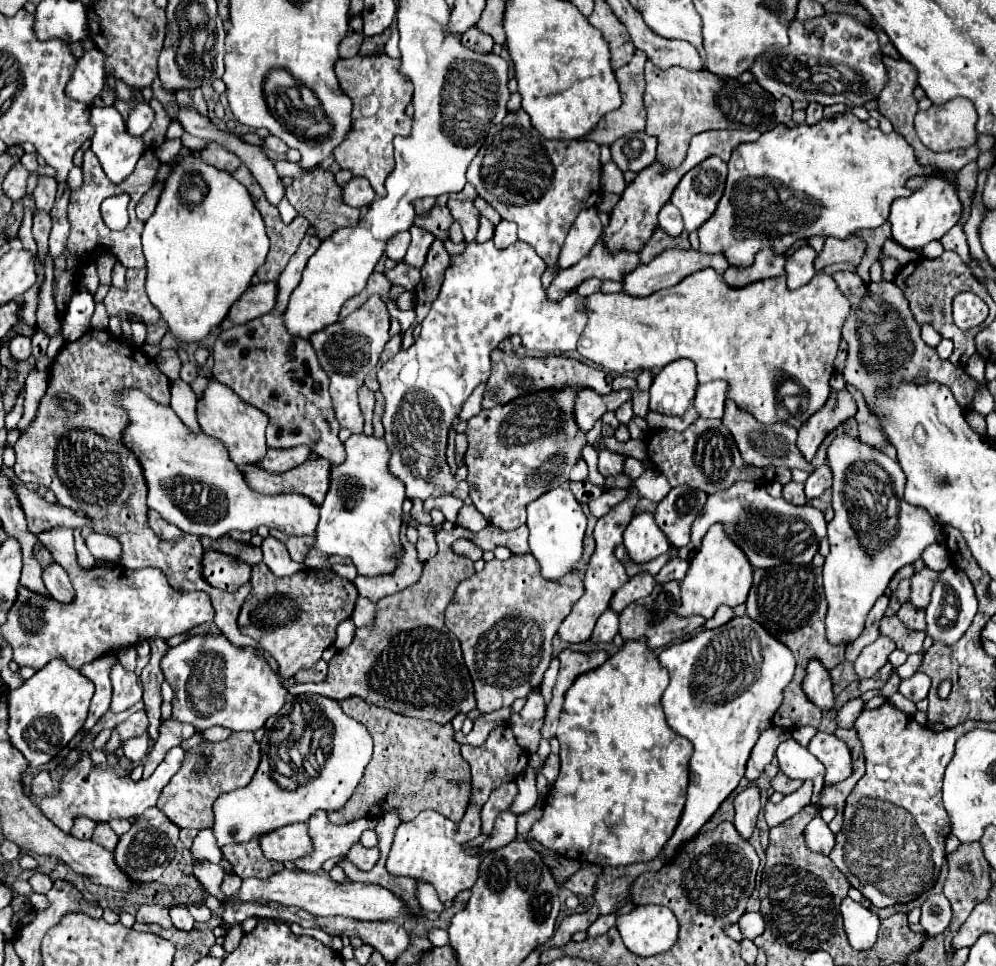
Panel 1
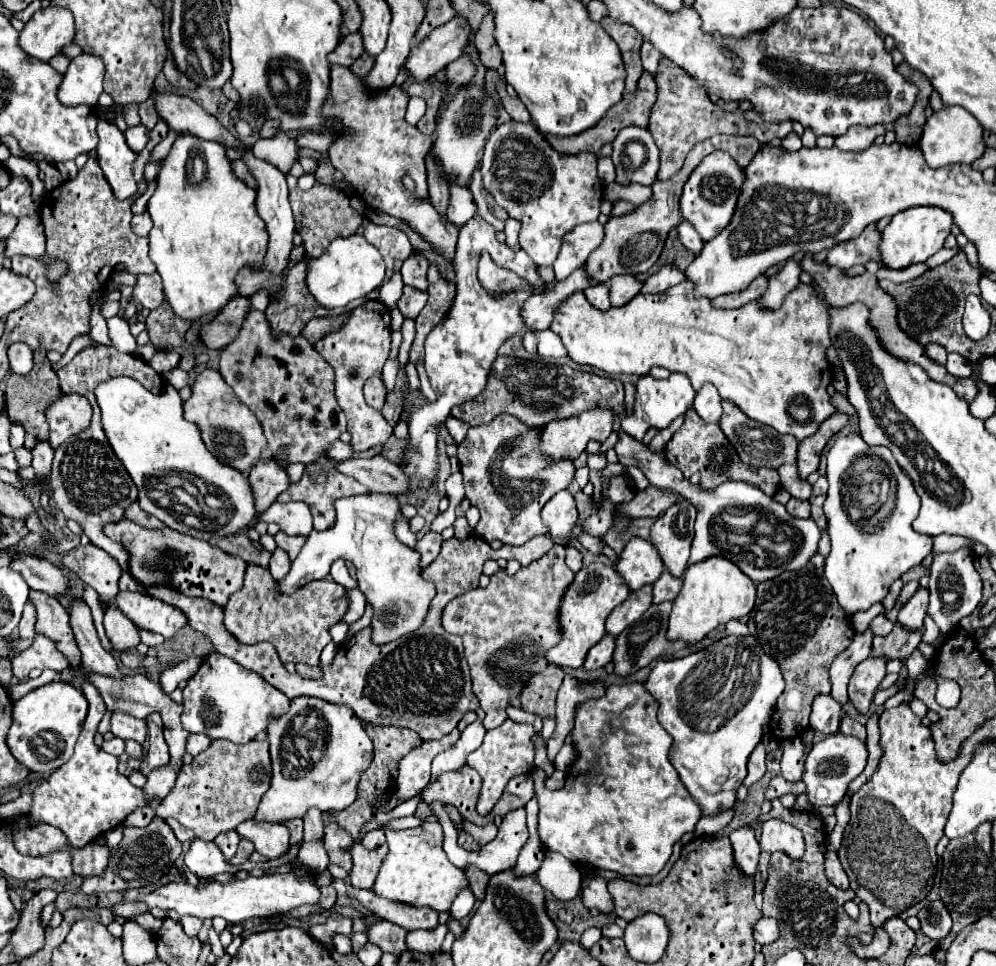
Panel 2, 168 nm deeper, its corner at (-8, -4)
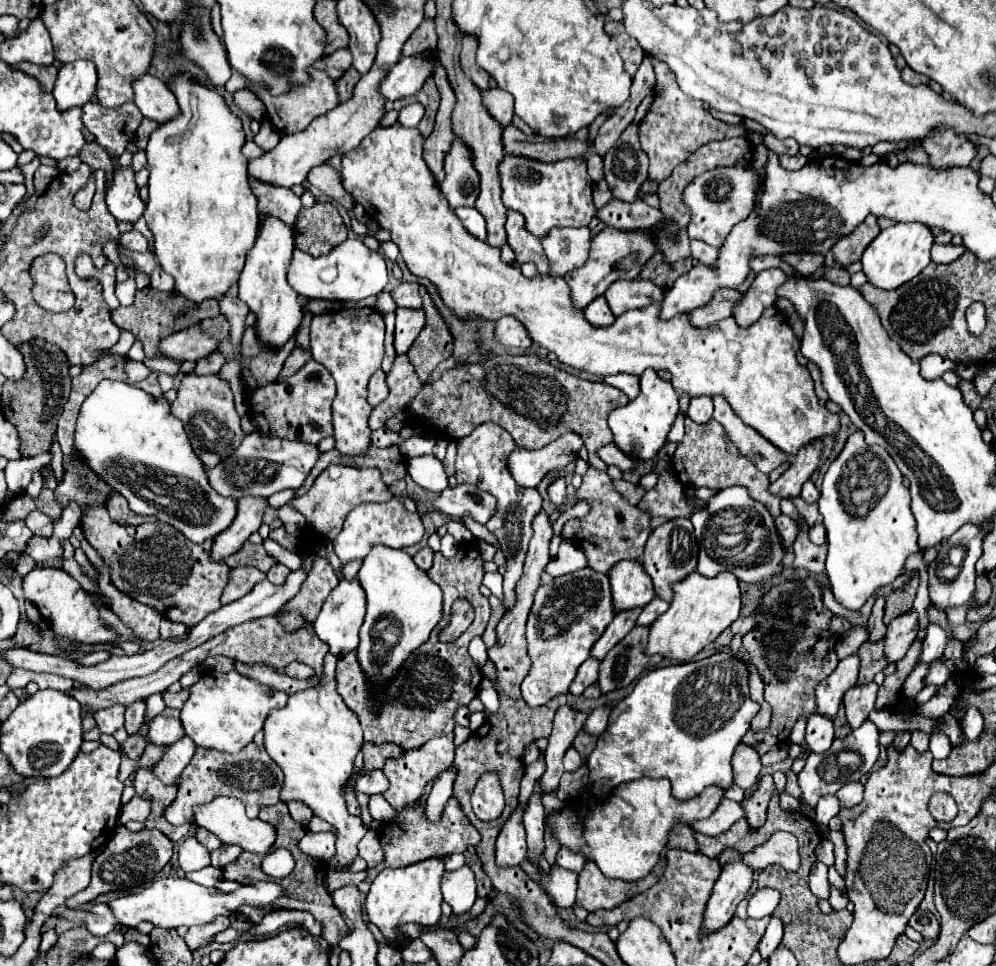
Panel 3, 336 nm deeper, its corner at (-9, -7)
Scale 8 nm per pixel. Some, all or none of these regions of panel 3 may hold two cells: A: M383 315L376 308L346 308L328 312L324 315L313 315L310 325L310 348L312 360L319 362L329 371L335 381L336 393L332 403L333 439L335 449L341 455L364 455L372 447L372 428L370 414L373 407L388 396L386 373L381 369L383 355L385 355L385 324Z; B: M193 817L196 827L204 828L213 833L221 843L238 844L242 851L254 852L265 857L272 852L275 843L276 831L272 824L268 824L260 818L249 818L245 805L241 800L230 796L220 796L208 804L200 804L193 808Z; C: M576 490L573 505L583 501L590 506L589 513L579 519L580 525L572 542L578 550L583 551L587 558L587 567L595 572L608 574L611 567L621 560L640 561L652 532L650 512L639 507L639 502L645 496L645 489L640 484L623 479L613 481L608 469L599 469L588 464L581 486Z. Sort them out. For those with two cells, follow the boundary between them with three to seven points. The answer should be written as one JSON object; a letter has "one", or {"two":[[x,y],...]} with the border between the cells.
{"A":{"two":[[380,368],[367,382],[366,399],[372,407]]},"B":"one","C":{"two":[[614,481],[614,487],[630,503],[638,505]]}}

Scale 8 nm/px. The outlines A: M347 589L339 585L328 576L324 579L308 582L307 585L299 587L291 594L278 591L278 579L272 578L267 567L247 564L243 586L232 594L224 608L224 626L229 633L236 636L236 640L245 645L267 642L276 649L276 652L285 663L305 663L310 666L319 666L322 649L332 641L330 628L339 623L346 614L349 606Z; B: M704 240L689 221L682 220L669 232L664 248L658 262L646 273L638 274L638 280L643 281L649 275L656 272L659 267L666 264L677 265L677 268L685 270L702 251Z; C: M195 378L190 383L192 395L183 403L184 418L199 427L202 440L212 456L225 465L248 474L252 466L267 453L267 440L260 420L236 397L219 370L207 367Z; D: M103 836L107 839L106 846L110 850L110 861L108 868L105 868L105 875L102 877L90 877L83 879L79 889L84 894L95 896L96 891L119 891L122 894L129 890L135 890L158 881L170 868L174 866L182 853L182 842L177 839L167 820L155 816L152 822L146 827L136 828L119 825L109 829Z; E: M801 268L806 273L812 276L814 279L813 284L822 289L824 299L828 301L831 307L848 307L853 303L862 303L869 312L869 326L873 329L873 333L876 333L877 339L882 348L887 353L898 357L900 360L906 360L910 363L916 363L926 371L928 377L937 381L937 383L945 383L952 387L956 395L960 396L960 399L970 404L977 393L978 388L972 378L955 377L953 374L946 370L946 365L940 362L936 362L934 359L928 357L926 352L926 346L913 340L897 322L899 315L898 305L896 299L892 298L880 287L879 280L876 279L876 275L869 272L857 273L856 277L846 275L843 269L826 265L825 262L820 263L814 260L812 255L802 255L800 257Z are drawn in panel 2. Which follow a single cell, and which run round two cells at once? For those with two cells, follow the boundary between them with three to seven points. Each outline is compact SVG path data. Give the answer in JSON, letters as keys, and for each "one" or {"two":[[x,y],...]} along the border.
{"A":"one","B":{"two":[[675,229],[678,240],[696,255]]},"C":"one","D":{"two":[[123,826],[121,841],[110,850]]},"E":"one"}

